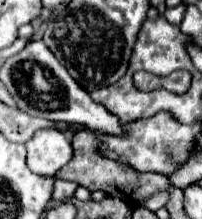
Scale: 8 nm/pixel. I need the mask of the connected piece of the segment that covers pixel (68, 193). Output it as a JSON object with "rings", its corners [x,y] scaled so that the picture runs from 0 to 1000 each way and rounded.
{"rings":[[[287,817],[287,826],[267,836],[257,909],[267,909],[267,918],[297,918],[297,927],[317,927],[317,918],[356,909],[356,890],[366,890],[376,854],[386,854],[386,845],[366,845],[356,826],[297,826],[297,817]]]}

